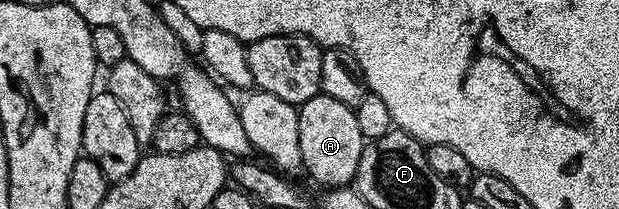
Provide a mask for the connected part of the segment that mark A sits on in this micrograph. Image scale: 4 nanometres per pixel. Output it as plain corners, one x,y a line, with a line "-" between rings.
318,93
306,103
300,104
297,116
304,174
322,183
325,189
350,186
357,178
359,157
367,142
359,133
359,121
355,121
354,108
343,105
343,101
335,101
335,97

